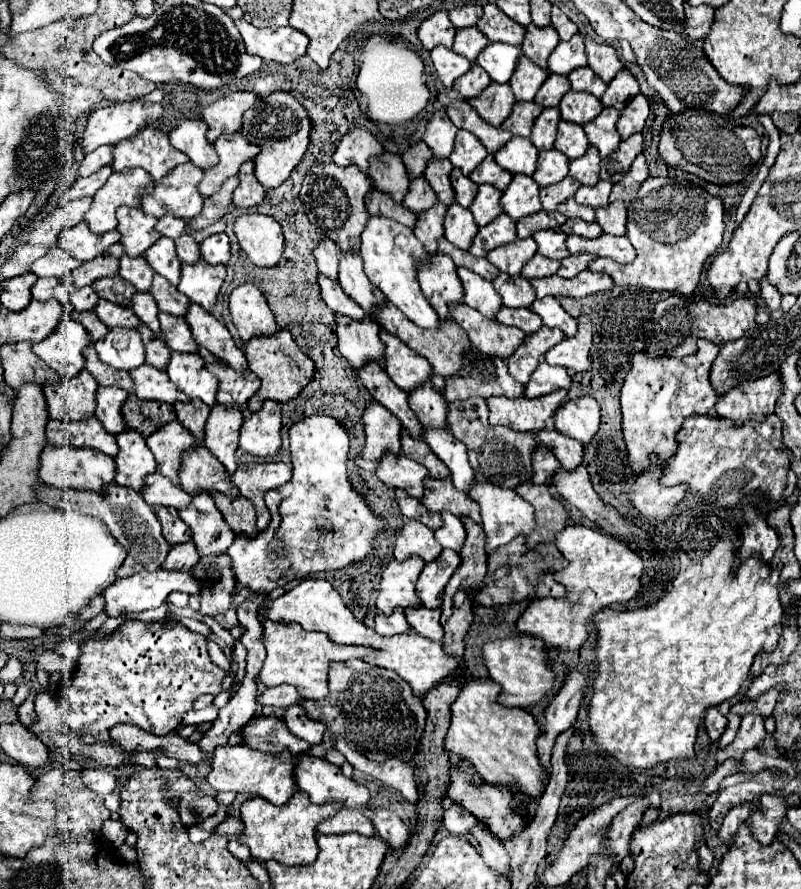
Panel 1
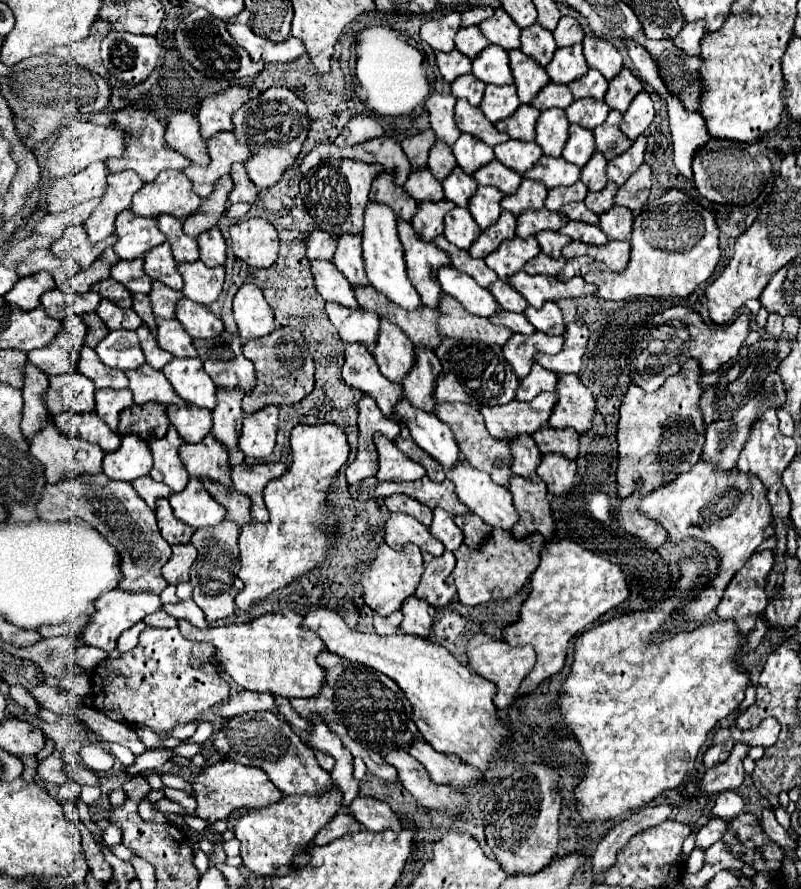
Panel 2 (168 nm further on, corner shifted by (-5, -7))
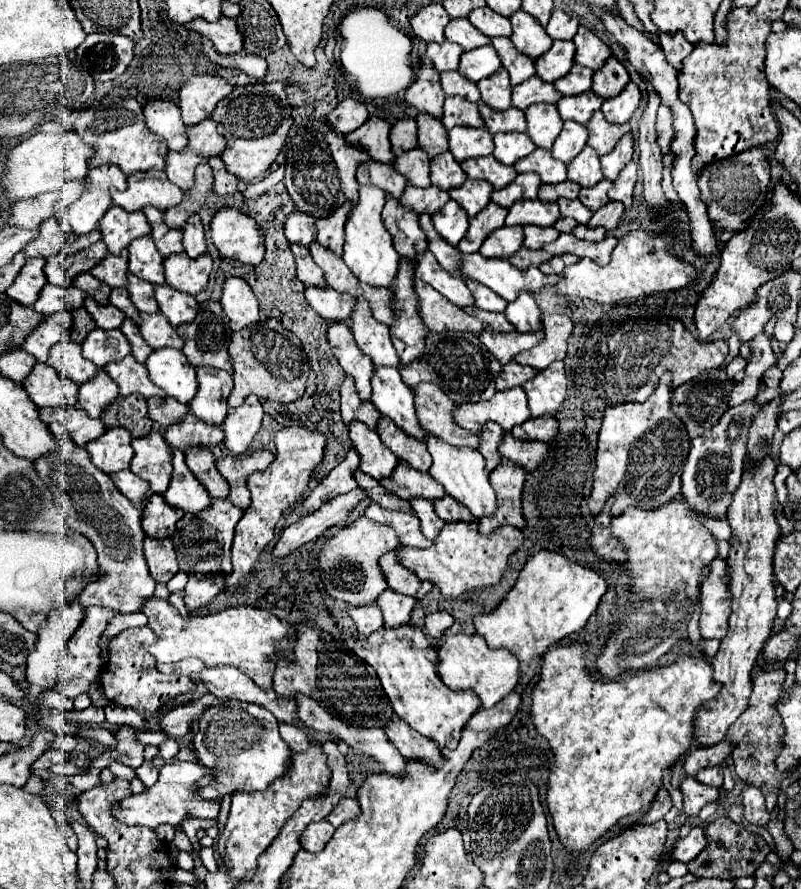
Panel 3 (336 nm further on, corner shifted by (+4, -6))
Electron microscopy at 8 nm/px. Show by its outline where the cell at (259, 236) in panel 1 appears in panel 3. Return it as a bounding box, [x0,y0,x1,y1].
[212,209,264,265]

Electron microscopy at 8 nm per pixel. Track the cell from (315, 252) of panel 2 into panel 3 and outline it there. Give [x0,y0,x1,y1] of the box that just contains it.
[284,211,316,247]

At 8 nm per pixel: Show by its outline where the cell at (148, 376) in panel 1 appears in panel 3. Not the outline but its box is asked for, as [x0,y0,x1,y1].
[104,355,164,397]

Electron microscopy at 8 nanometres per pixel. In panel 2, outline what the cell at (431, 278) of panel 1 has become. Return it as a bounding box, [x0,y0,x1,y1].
[397,218,449,308]

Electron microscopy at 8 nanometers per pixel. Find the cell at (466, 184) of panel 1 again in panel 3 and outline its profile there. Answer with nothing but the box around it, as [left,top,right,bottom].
[430,151,468,191]

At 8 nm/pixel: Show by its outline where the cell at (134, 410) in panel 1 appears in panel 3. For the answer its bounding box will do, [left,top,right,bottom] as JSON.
[100,395,152,437]

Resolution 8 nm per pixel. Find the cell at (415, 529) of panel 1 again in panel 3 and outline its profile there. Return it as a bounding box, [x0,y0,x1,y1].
[366,503,432,549]

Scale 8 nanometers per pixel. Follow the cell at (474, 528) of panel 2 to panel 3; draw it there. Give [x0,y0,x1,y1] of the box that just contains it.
[434,495,478,523]

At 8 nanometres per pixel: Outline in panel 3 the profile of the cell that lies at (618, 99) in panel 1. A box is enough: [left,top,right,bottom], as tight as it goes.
[592,57,630,99]

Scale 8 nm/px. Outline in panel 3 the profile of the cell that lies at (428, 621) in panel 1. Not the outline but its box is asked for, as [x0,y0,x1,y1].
[378,589,416,627]

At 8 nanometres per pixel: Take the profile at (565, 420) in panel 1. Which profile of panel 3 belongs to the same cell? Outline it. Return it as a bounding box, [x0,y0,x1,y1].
[524,363,566,417]

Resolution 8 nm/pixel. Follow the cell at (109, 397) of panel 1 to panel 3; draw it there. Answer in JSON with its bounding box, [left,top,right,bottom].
[78,369,120,419]

